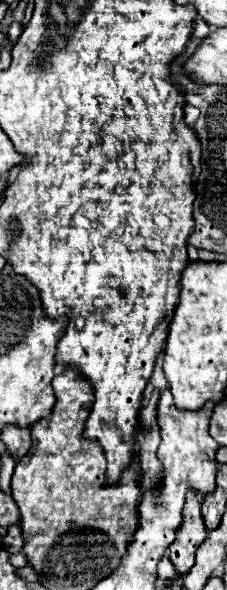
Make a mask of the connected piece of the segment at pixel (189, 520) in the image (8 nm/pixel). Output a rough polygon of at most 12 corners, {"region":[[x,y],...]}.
{"region":[[189,492],[169,558],[181,574],[207,536],[199,496]]}

